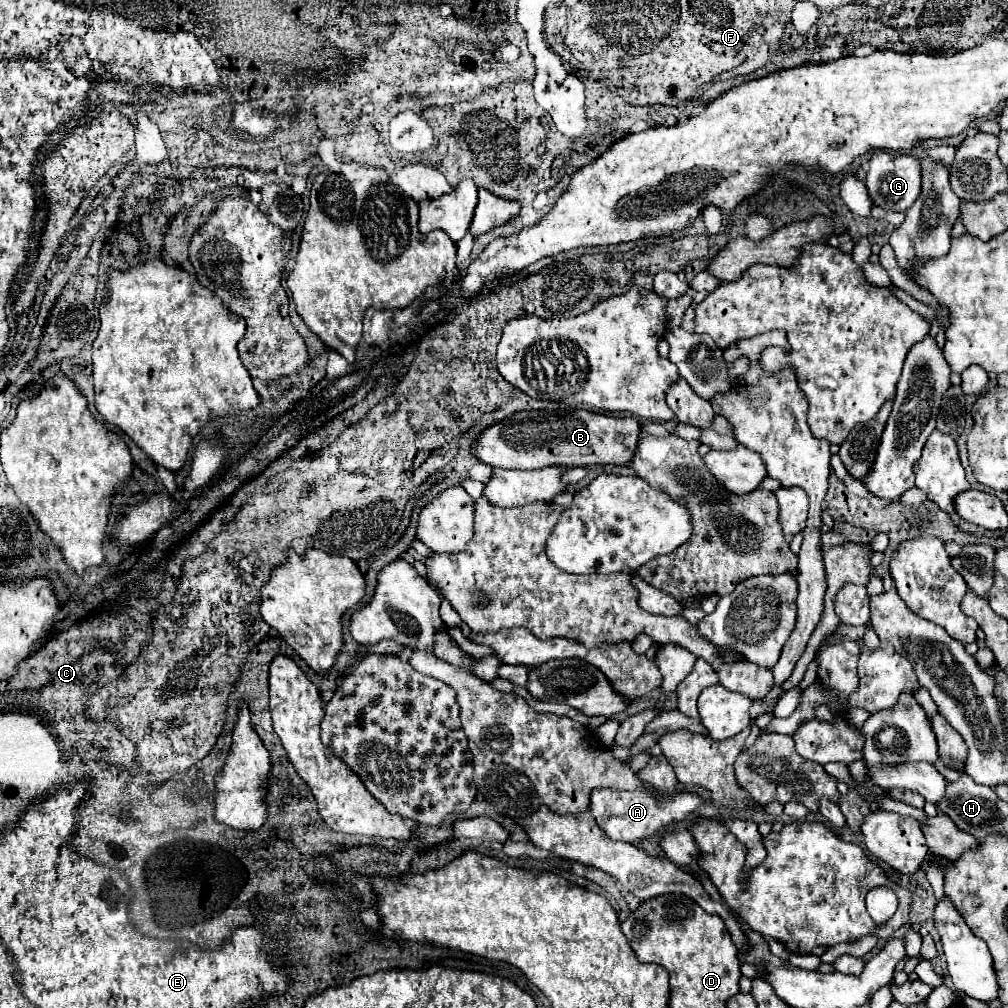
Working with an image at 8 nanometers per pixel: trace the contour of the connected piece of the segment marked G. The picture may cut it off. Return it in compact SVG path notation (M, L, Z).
M875 152L869 160L867 190L877 206L883 210L905 212L921 194L921 162L915 156L893 156L889 152Z

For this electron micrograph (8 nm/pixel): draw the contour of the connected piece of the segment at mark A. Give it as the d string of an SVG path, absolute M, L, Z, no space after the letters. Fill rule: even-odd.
M653 756L647 762L647 766L641 772L637 772L637 778L643 784L649 784L651 788L637 788L637 790L597 788L591 794L591 814L611 840L623 840L623 842L647 840L653 834L661 832L663 828L695 814L703 802L699 794L679 790L673 766L669 766L665 756Z

